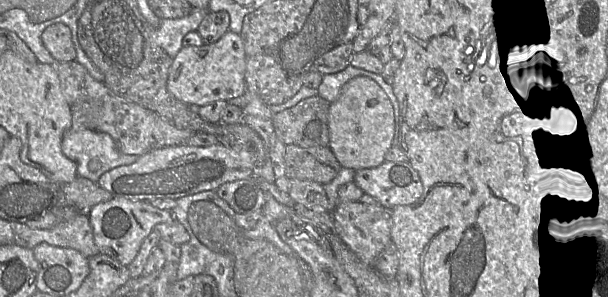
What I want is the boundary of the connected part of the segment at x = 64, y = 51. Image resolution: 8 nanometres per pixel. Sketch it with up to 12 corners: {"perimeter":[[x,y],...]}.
{"perimeter":[[66,24],[48,26],[41,39],[57,62],[76,59]]}

